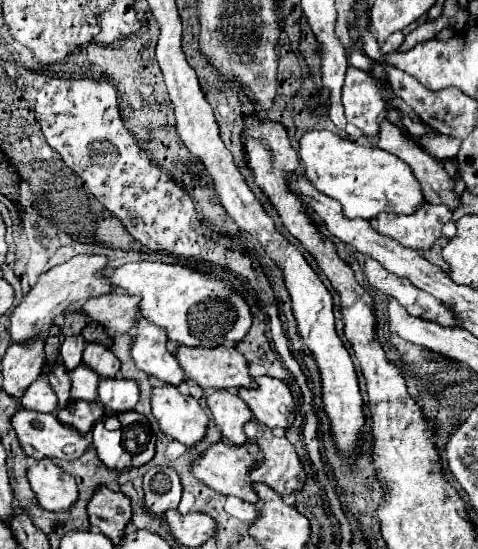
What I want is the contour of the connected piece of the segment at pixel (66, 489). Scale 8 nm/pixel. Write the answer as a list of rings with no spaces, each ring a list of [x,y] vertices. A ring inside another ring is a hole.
[[[40,459],[28,469],[30,487],[38,503],[48,511],[66,511],[78,497],[76,481],[52,459]]]

